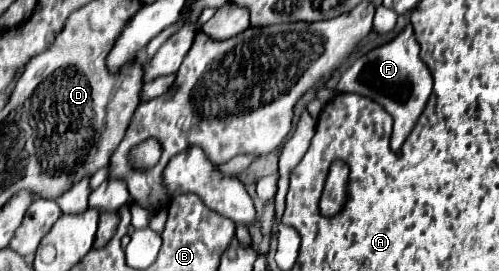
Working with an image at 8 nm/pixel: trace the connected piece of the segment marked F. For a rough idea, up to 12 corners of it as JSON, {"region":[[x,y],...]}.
{"region":[[413,28],[347,68],[337,92],[393,116],[397,152],[433,88]]}

